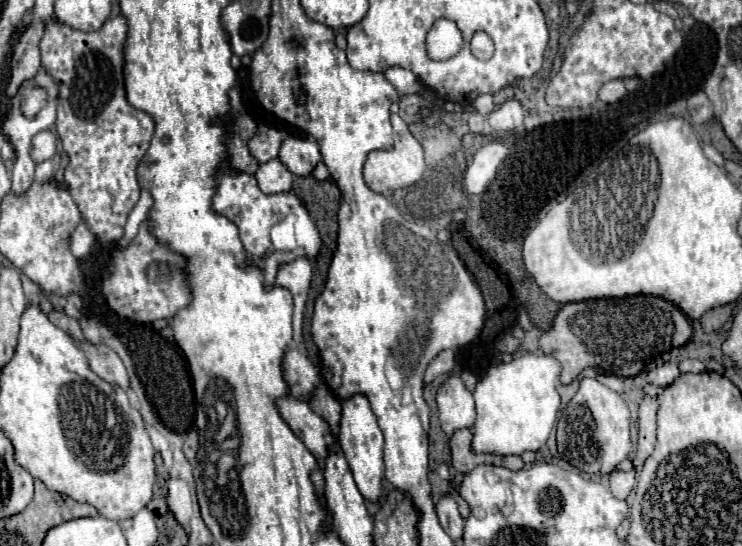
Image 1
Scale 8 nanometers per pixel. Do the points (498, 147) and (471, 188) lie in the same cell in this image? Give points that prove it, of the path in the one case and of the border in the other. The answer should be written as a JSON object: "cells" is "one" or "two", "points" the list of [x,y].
{"cells":"one","points":[[488,166]]}

